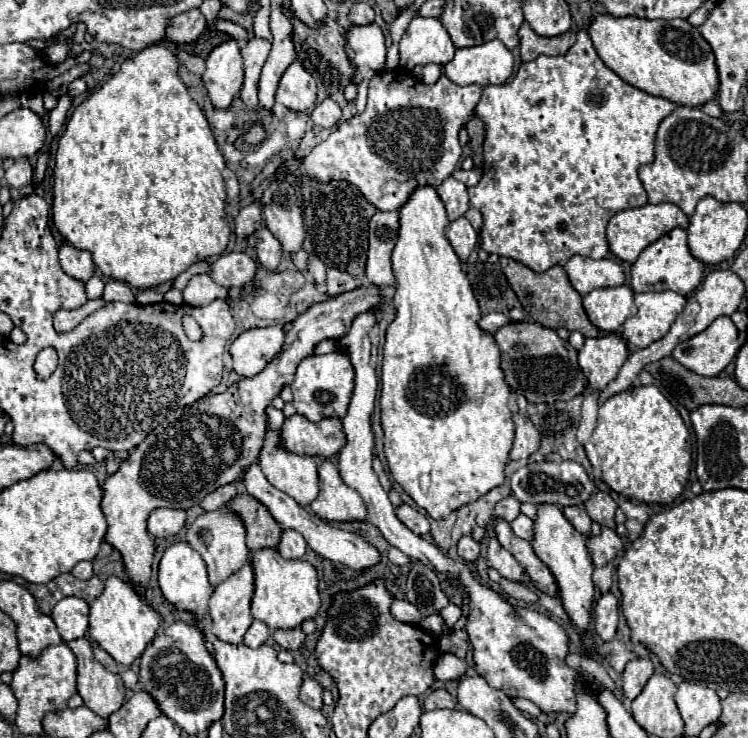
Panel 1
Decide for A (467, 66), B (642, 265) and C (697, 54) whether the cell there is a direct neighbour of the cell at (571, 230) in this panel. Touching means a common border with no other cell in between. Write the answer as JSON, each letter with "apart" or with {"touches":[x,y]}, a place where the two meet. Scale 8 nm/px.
{"A":{"touches":[498,84]},"B":"apart","C":{"touches":[621,77]}}

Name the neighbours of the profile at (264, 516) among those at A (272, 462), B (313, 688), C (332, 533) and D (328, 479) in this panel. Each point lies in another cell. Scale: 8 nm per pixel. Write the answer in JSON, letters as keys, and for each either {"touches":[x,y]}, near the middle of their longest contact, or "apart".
{"A":"apart","B":"apart","C":{"touches":[265,507]},"D":"apart"}

